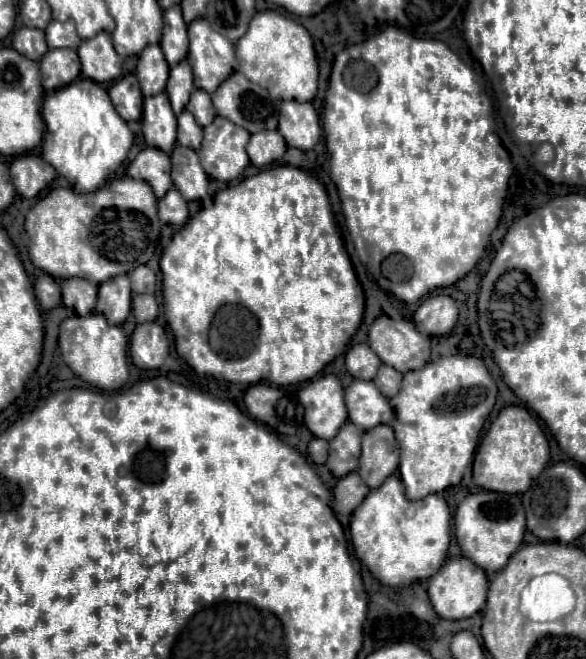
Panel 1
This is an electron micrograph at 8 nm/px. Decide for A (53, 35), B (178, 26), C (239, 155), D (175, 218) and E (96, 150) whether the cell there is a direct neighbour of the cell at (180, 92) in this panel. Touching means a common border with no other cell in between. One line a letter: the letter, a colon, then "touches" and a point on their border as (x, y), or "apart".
A: apart
B: touches (177, 62)
C: apart
D: apart
E: apart

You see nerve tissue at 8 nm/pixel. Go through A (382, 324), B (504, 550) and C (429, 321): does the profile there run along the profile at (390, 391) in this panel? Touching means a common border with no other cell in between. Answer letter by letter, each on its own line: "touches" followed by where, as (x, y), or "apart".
A: touches (392, 368)
B: apart
C: apart

